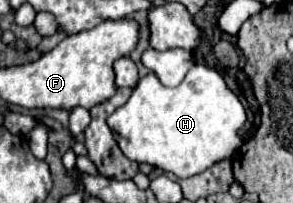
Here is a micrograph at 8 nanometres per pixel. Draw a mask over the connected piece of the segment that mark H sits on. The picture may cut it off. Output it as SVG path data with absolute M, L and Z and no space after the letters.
M193 65L185 81L177 87L165 87L155 73L141 77L129 101L107 119L121 151L129 159L137 163L149 163L151 167L159 167L163 171L175 173L181 179L203 173L207 167L223 159L231 159L233 153L243 143L243 139L239 137L239 129L243 127L245 121L247 121L245 107L241 105L237 95L227 87L223 75L219 75L215 69L205 65Z

